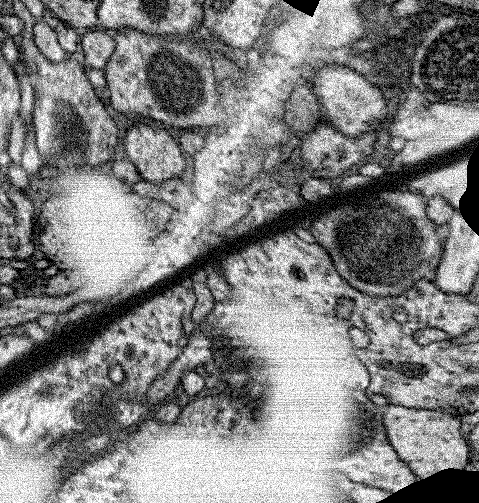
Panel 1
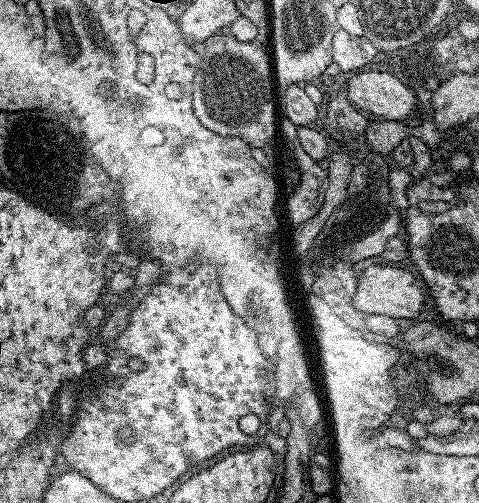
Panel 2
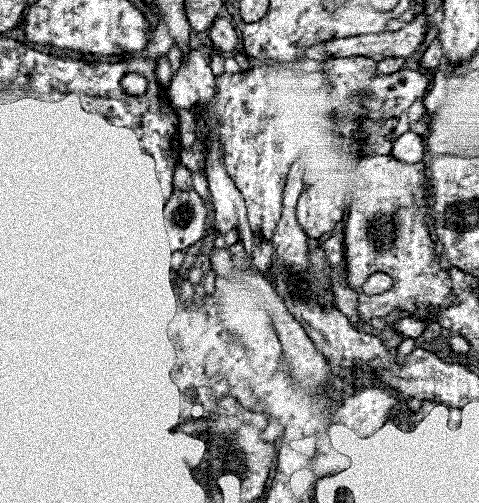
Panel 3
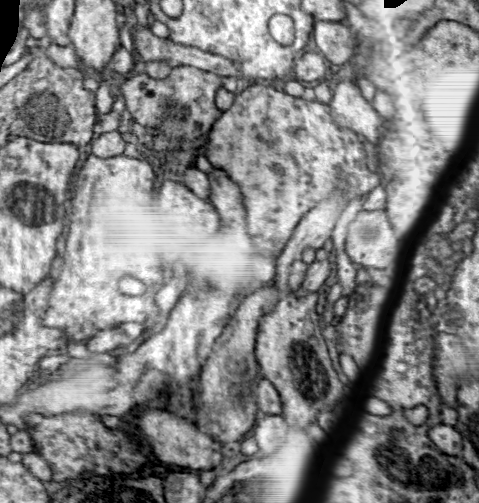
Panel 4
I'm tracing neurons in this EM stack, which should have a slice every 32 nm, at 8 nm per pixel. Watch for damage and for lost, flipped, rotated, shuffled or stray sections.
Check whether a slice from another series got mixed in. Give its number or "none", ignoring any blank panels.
none

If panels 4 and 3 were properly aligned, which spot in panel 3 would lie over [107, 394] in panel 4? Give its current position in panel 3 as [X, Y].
[411, 378]

